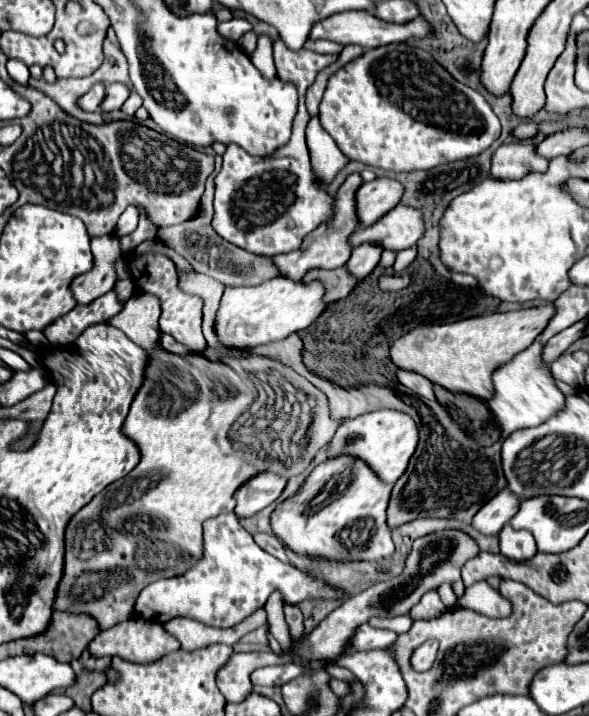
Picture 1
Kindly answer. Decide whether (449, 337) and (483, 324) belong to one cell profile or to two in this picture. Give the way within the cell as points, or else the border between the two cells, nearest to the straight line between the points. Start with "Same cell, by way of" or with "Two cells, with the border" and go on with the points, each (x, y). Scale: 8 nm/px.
Same cell, by way of (466, 326)

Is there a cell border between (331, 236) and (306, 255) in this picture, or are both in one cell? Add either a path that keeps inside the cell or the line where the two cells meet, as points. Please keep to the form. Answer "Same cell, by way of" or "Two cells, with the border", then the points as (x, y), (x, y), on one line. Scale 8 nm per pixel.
Same cell, by way of (323, 248)

